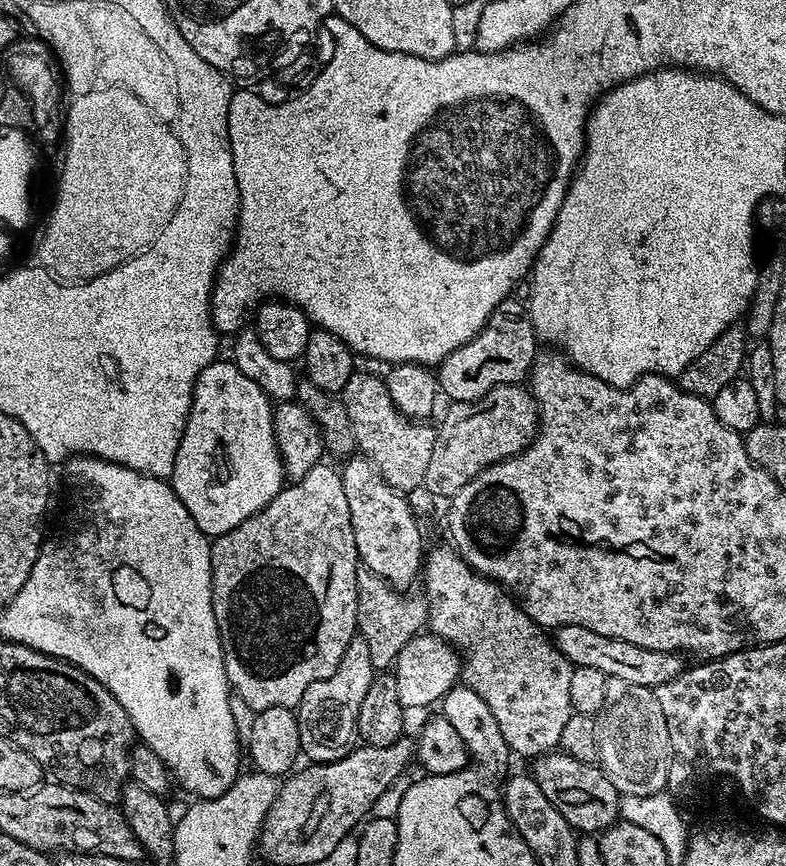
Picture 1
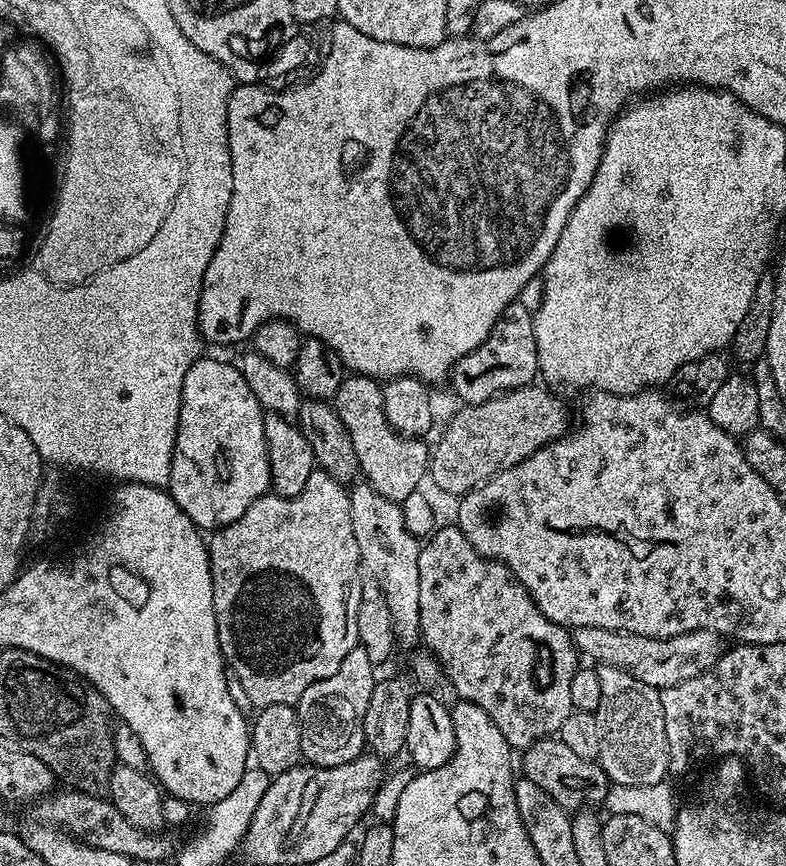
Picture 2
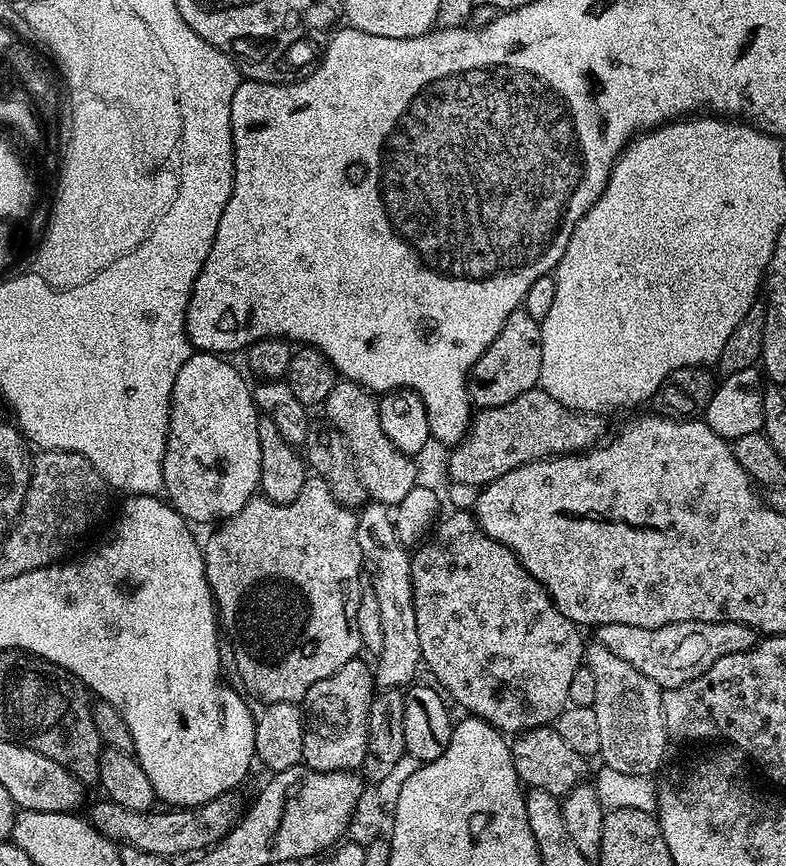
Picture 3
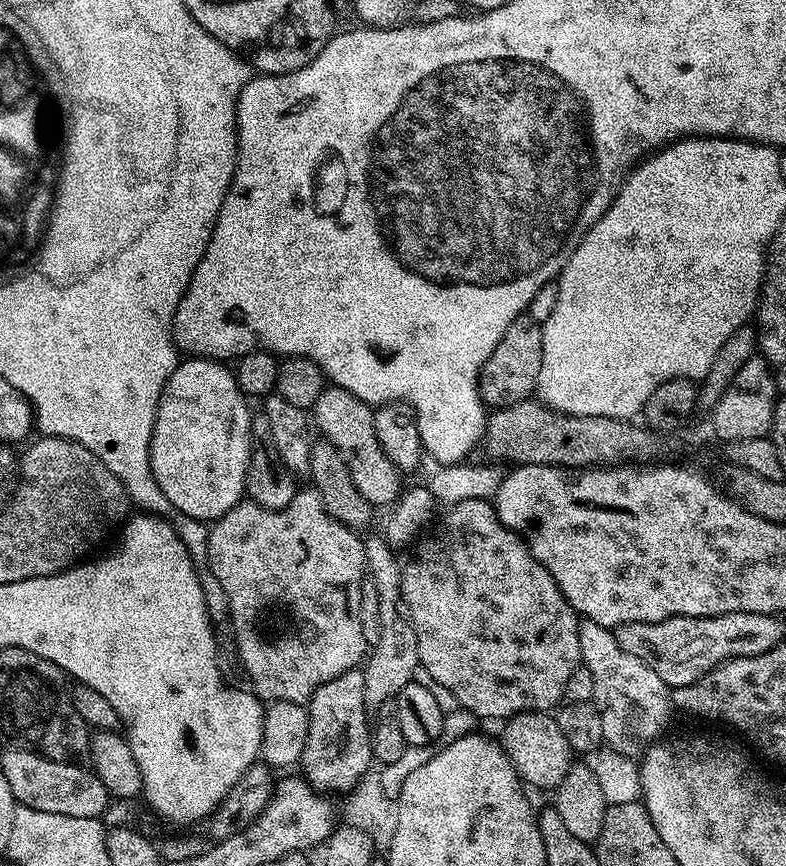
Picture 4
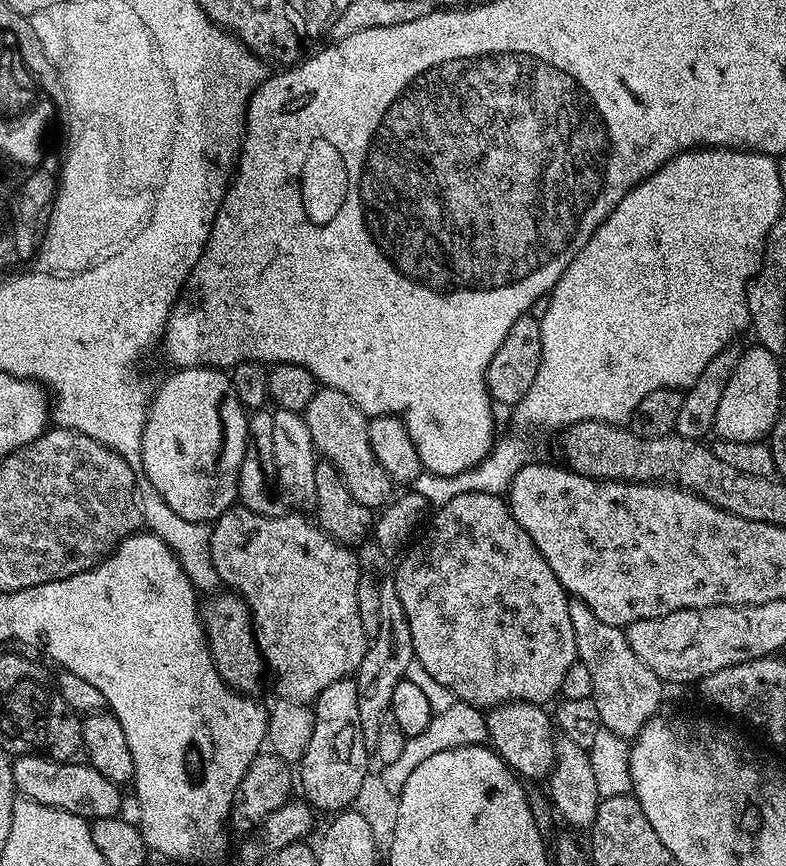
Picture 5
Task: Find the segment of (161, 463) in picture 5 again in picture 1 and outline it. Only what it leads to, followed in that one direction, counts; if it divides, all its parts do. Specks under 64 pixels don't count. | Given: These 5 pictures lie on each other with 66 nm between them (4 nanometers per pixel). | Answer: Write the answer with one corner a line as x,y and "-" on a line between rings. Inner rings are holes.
218,358
198,374
170,483
205,536
215,538
234,530
261,512
285,487
274,438
273,407
262,386
250,382
231,359

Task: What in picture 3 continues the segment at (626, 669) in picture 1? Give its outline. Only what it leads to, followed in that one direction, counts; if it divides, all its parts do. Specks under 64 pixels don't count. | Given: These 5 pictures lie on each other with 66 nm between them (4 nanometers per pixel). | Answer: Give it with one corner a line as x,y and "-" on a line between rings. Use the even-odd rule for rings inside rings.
622,622
606,623
596,629
595,639
612,654
630,662
634,670
646,674
660,689
677,688
698,678
718,658
750,650
758,642
757,633
750,626
738,622
674,622
670,626
643,628
626,626

